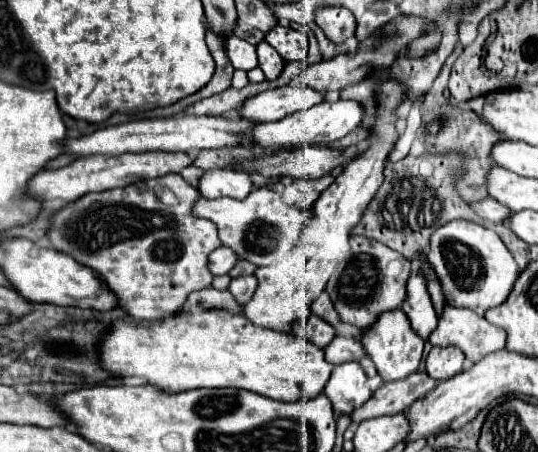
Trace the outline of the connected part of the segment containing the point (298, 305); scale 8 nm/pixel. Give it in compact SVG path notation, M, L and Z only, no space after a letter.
M385 81L379 85L379 99L381 109L377 115L377 121L373 125L373 135L369 137L369 147L365 153L361 153L357 159L353 159L349 165L345 165L343 175L335 179L335 183L321 193L313 207L313 217L305 221L297 243L291 249L277 249L273 255L274 265L271 267L259 267L255 271L255 277L259 279L259 287L251 301L243 307L243 315L259 327L281 331L281 333L293 333L293 323L307 321L311 317L311 303L321 295L321 291L327 285L327 279L333 275L335 267L339 263L349 263L351 248L349 233L359 223L365 207L377 193L381 181L383 181L383 167L387 163L387 155L393 149L395 141L399 139L395 131L395 119L397 109L405 101L403 85L397 81Z

